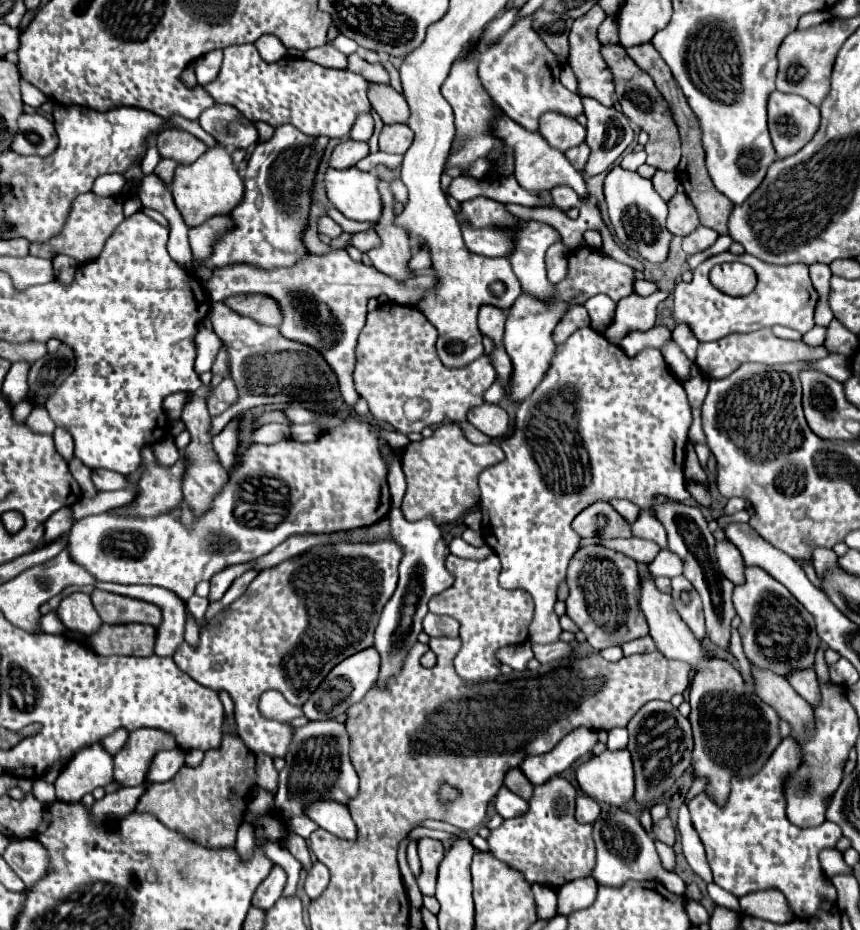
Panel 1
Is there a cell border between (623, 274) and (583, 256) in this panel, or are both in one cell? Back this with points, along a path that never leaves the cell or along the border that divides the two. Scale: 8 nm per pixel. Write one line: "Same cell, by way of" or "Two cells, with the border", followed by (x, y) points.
Same cell, by way of (617, 272), (586, 267)

